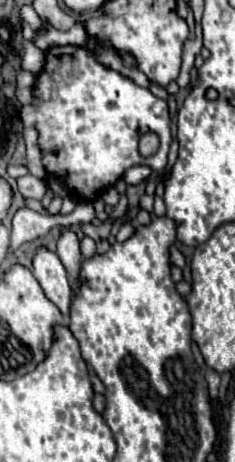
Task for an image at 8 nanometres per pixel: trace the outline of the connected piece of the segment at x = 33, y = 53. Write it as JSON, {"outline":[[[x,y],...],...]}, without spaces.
{"outline":[[[23,40],[21,42],[21,50],[23,50],[23,58],[21,58],[21,68],[25,72],[39,72],[43,66],[43,50],[39,50],[33,42]]]}

